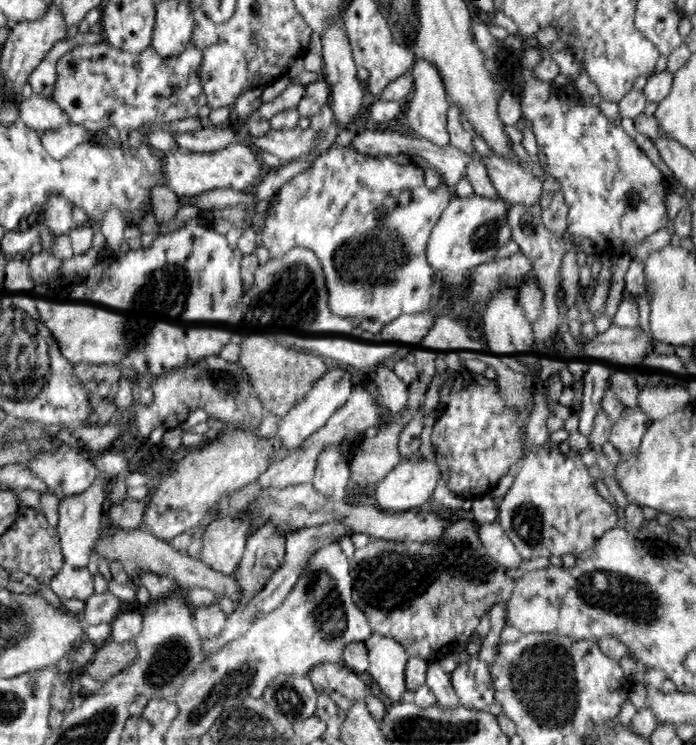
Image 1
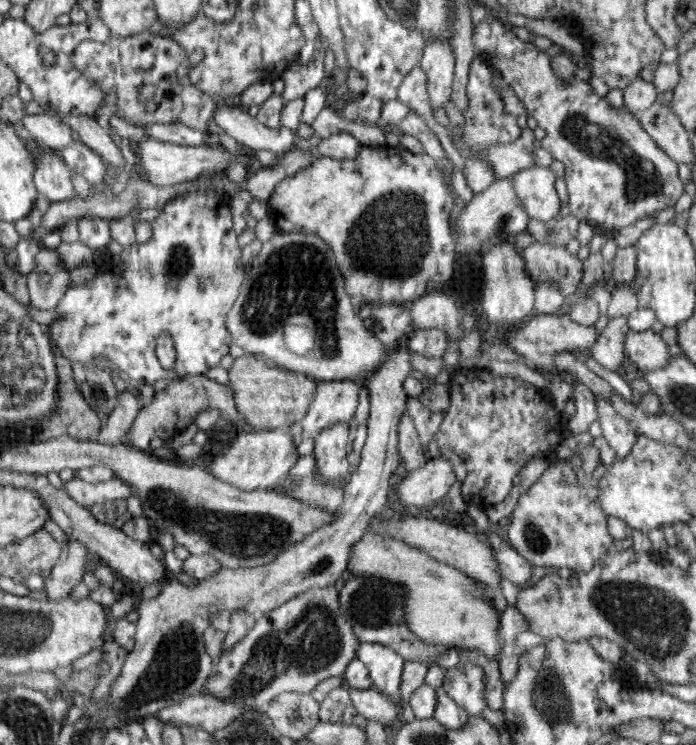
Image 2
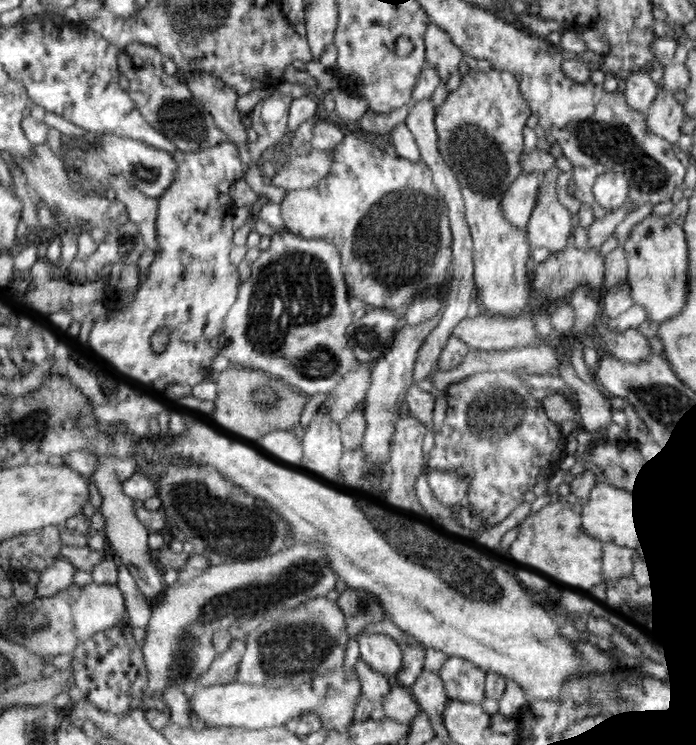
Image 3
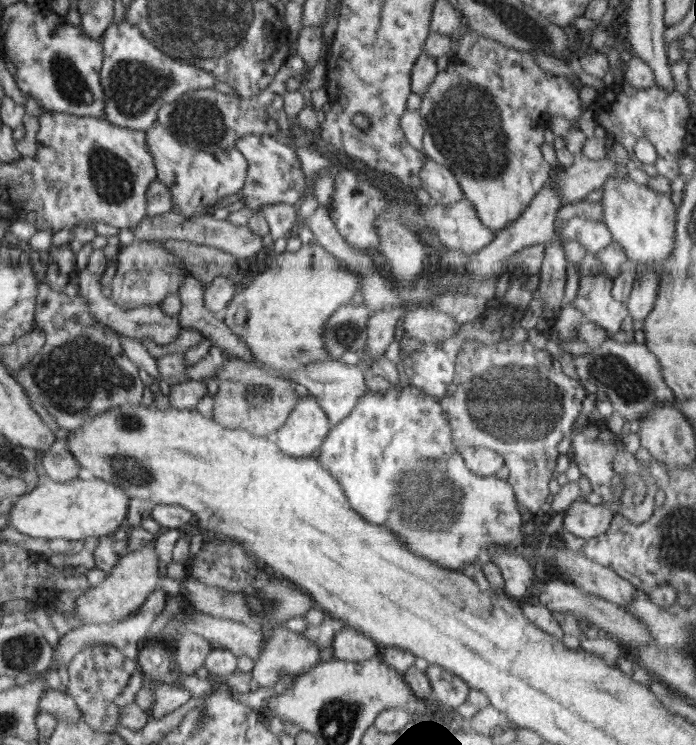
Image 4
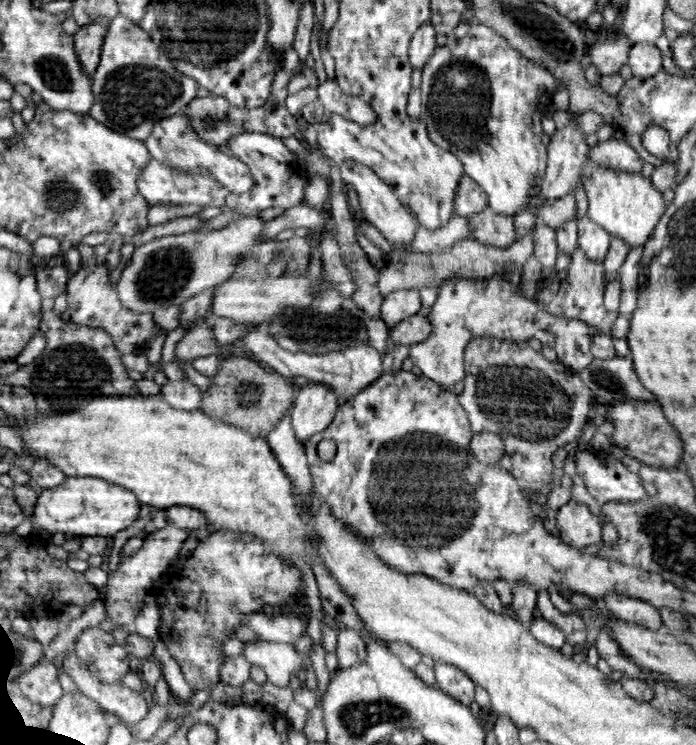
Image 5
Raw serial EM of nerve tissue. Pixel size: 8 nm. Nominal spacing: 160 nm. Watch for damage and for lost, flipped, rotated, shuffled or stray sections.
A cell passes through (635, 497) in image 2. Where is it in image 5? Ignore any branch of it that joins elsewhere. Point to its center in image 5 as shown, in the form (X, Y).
(578, 526)

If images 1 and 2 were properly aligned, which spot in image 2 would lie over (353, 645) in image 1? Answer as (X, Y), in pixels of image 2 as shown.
(352, 652)

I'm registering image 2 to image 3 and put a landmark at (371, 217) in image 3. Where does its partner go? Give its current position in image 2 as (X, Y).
(375, 210)

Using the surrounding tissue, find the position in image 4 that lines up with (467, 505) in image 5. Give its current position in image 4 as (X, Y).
(471, 512)

